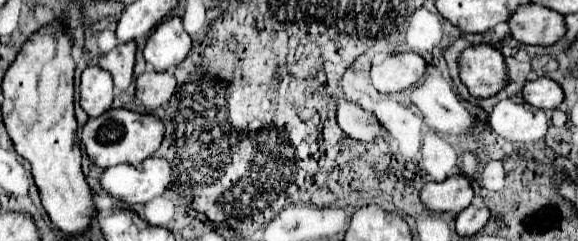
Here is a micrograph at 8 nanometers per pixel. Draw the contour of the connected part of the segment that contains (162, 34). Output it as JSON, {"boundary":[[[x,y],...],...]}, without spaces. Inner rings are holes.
{"boundary":[[[170,16],[148,38],[144,58],[156,72],[166,72],[184,62],[190,50],[192,38],[182,28],[182,20]]]}

